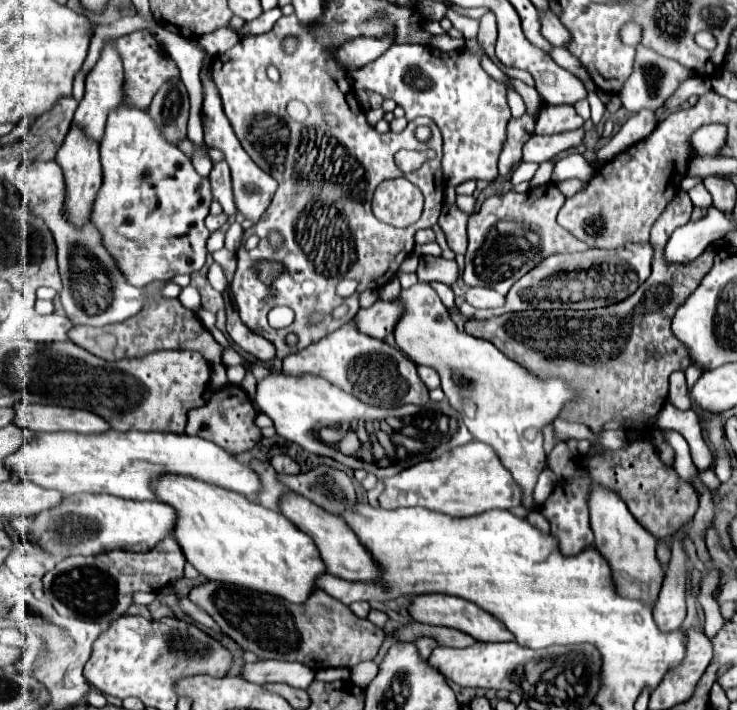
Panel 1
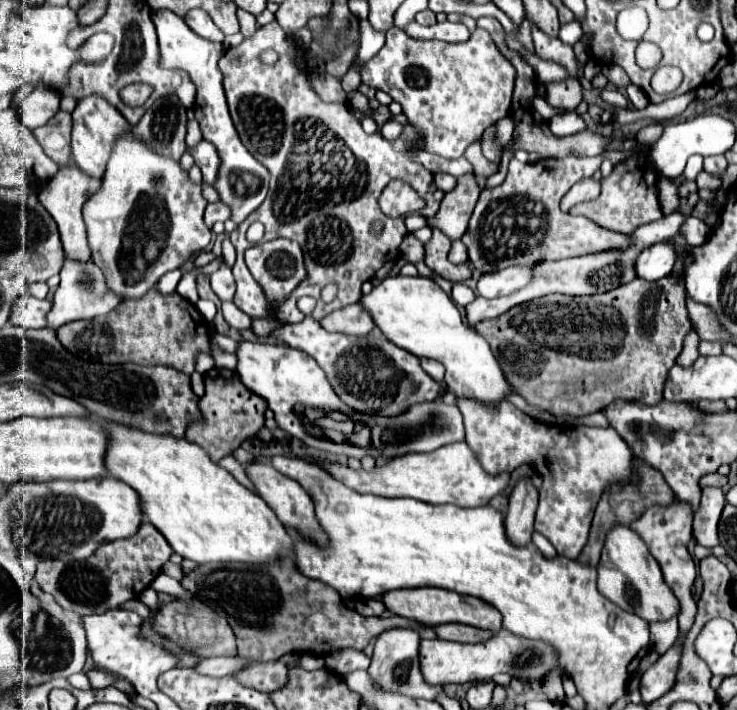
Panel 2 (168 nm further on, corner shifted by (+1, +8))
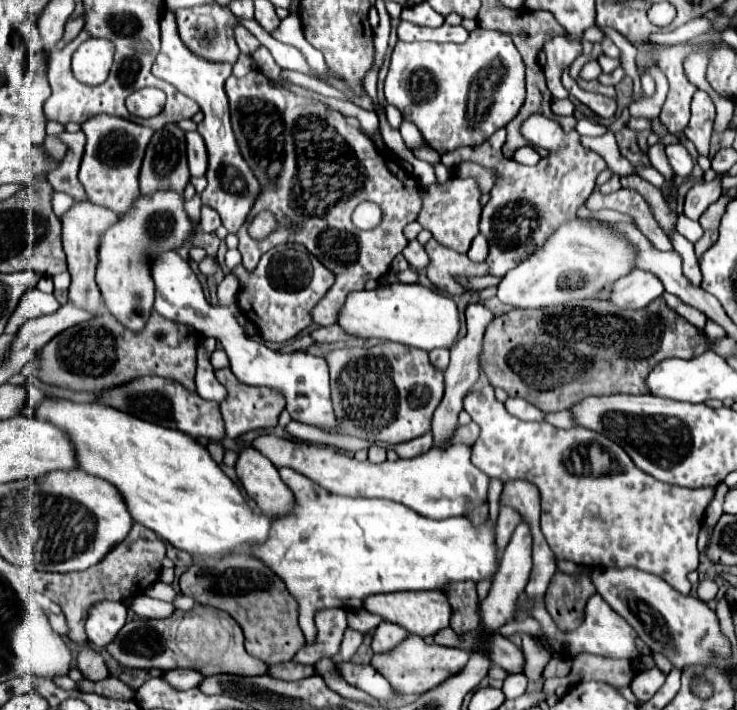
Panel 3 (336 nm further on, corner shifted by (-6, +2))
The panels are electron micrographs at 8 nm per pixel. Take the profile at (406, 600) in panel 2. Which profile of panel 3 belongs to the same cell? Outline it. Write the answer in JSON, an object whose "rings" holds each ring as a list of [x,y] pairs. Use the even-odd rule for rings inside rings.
{"rings":[[[401,591],[401,593],[387,593],[387,595],[371,595],[369,599],[365,599],[365,609],[421,637],[433,637],[437,631],[449,627],[453,615],[451,603],[443,591]]]}

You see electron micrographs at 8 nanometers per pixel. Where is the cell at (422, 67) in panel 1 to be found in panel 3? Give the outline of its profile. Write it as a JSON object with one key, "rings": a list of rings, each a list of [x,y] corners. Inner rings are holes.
{"rings":[[[475,29],[461,45],[397,41],[385,97],[417,125],[431,149],[445,155],[465,145],[485,143],[519,113],[525,101],[525,69],[511,37],[501,31]]]}

